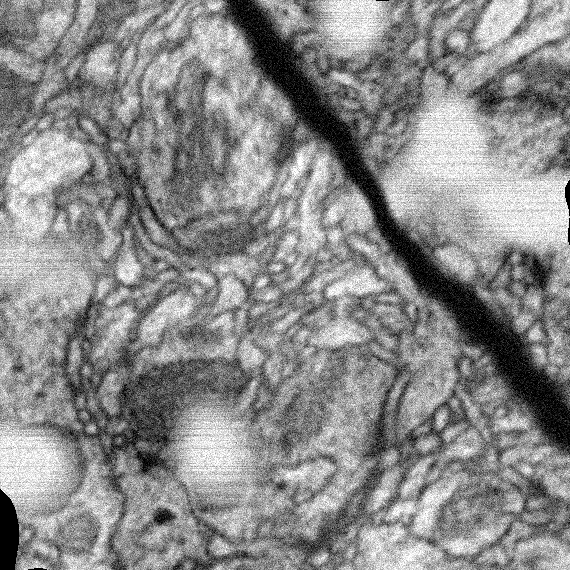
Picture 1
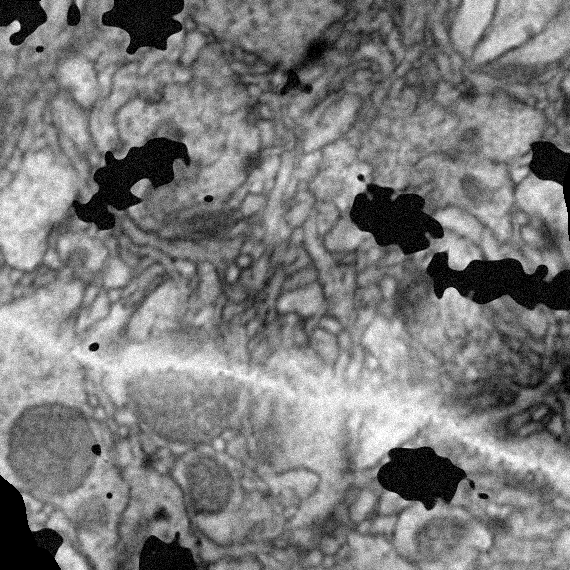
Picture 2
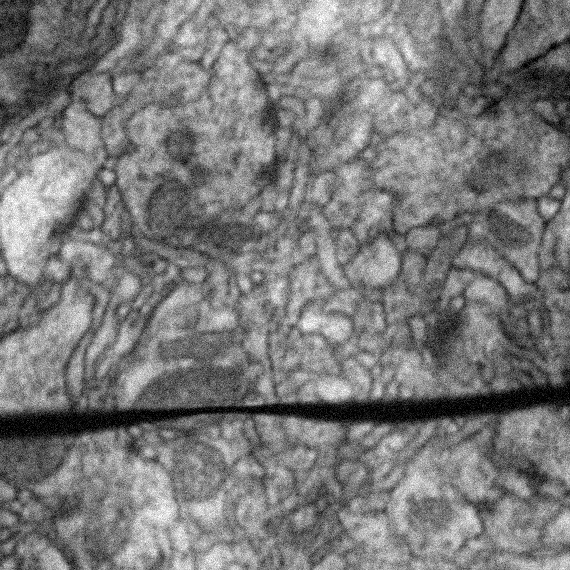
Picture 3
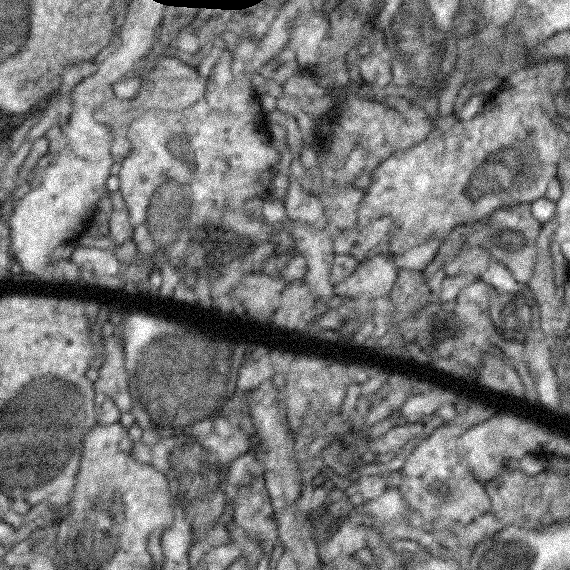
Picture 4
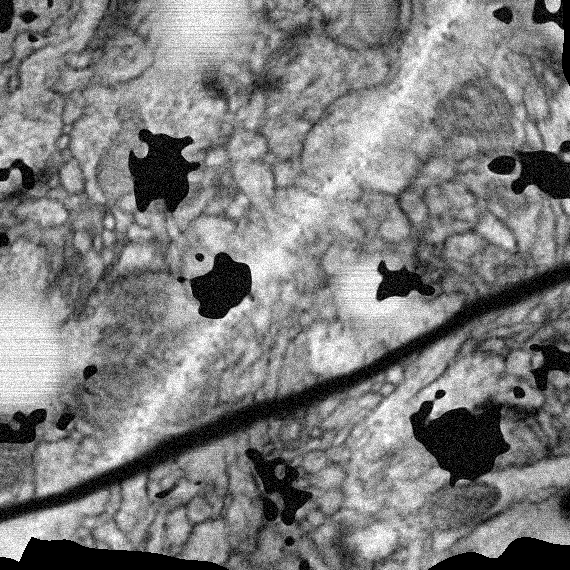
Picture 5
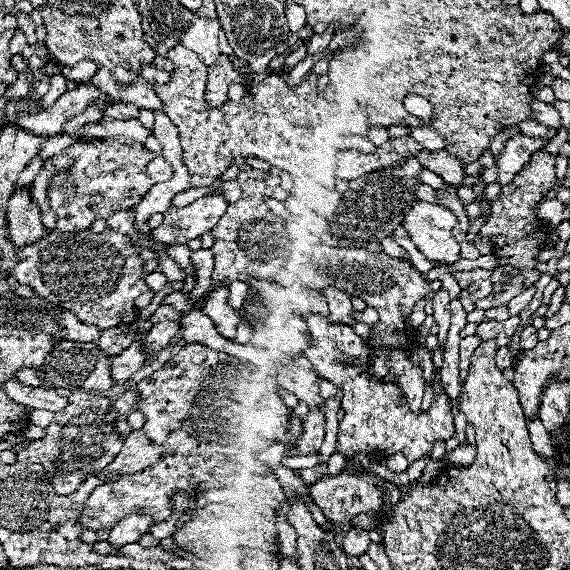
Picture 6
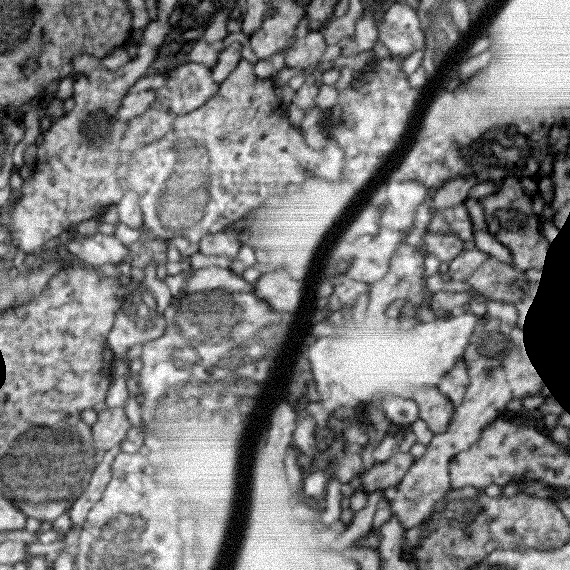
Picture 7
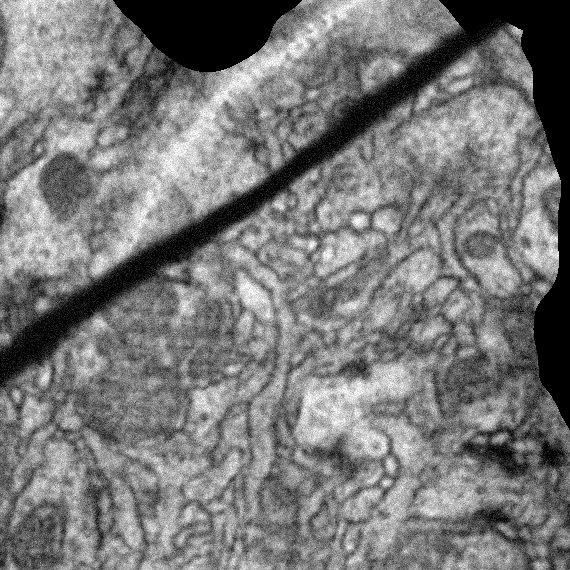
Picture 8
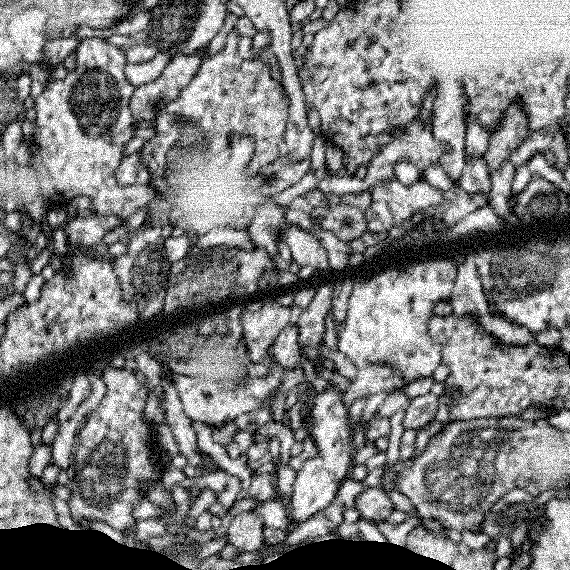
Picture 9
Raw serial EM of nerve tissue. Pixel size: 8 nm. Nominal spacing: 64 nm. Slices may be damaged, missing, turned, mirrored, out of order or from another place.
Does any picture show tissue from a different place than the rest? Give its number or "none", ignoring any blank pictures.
6

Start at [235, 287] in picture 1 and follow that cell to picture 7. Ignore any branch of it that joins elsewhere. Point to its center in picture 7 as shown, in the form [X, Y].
[224, 244]

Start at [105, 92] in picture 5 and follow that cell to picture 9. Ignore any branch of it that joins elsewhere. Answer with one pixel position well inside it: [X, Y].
[192, 143]

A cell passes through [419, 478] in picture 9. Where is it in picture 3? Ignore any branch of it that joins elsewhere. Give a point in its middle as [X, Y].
[506, 532]

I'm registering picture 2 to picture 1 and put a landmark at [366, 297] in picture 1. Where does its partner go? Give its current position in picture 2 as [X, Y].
[309, 320]

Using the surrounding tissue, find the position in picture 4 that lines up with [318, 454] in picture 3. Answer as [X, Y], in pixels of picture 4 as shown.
[322, 444]

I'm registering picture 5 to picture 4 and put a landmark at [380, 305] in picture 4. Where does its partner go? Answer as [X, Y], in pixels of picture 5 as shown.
[344, 224]

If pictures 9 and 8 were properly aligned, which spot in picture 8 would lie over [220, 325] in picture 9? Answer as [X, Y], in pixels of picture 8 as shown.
[168, 398]

